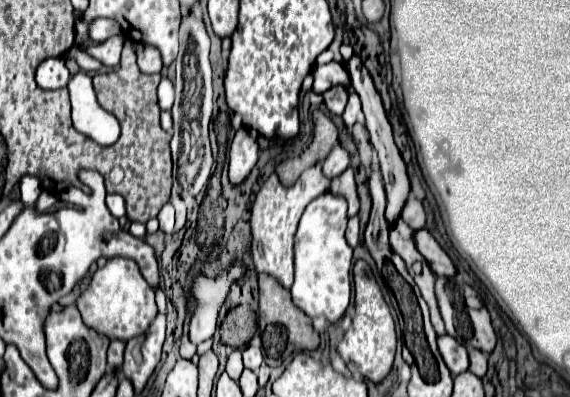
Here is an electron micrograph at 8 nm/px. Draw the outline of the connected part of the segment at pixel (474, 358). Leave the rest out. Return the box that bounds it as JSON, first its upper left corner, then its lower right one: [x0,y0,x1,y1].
[468,350,486,378]

